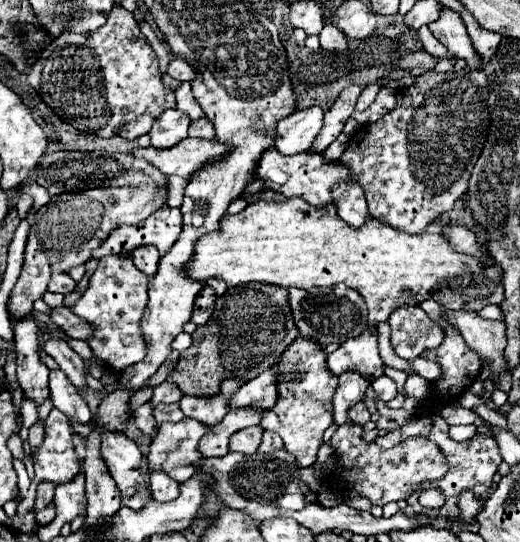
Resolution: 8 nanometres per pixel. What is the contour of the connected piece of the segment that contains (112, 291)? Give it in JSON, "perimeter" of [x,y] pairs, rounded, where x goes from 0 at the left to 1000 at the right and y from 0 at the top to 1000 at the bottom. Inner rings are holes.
{"perimeter":[[[213,469],[190,480],[183,506],[171,513],[163,542],[137,565],[144,583],[167,590],[183,605],[183,620],[163,627],[179,646],[179,657],[225,686],[271,668],[283,657],[283,631],[275,627],[267,601],[283,565],[283,524],[287,513],[260,494],[252,472]]]}

